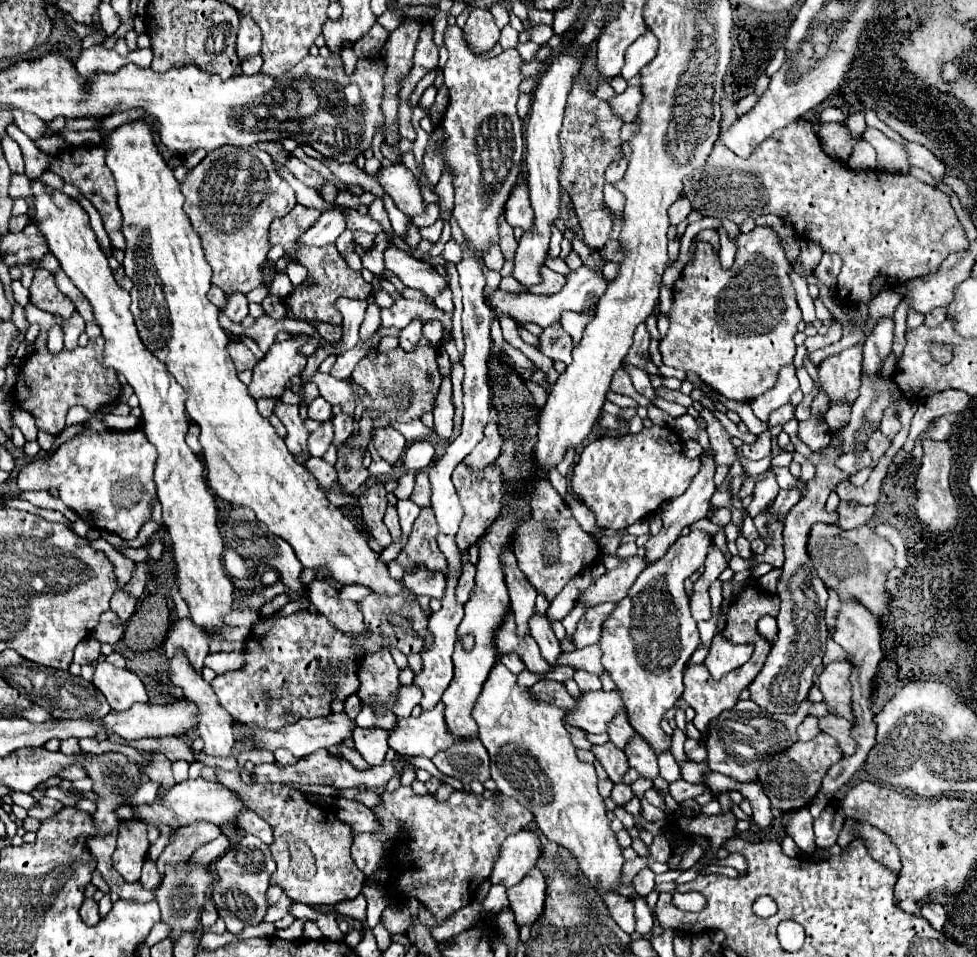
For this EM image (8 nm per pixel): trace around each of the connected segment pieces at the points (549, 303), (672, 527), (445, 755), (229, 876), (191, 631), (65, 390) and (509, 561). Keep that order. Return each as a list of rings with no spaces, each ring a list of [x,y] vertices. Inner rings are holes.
[[[581,266],[579,270],[571,272],[569,278],[567,278],[567,284],[561,292],[553,294],[553,296],[541,296],[541,294],[531,294],[531,292],[521,292],[521,294],[515,294],[515,292],[505,292],[501,288],[497,288],[491,296],[487,296],[487,302],[491,306],[491,310],[499,312],[499,314],[507,314],[511,316],[517,324],[527,324],[527,322],[533,322],[533,324],[539,324],[541,328],[549,326],[549,324],[555,324],[559,322],[561,314],[571,310],[571,312],[583,312],[583,310],[589,310],[591,306],[597,304],[597,300],[605,294],[605,288],[607,288],[607,280],[599,270],[595,268],[589,268],[589,266]]]
[[[709,452],[709,458],[701,464],[699,474],[693,478],[693,482],[691,482],[691,486],[685,490],[685,494],[679,496],[679,498],[675,498],[675,500],[671,500],[671,502],[667,502],[667,504],[659,510],[659,516],[661,516],[661,520],[663,520],[663,528],[661,528],[661,532],[659,532],[657,536],[651,536],[651,538],[647,540],[647,544],[645,544],[645,548],[647,548],[645,558],[647,558],[649,562],[659,560],[659,558],[667,552],[669,544],[673,544],[673,540],[677,540],[677,536],[681,534],[681,530],[683,530],[685,526],[691,526],[693,522],[697,522],[697,520],[701,520],[701,518],[707,516],[707,512],[709,512],[709,508],[711,508],[711,504],[709,504],[709,502],[711,502],[711,496],[713,496],[713,492],[717,490],[715,484],[713,484],[715,468],[717,468],[717,466],[715,466],[715,462],[713,462],[713,454]]]
[[[479,738],[455,740],[455,744],[433,758],[439,772],[445,776],[457,778],[463,786],[473,780],[485,784],[491,778],[489,774],[489,754]]]
[[[253,834],[243,836],[239,844],[235,844],[215,862],[217,884],[213,888],[213,902],[231,934],[239,934],[243,932],[245,926],[255,926],[263,922],[267,908],[269,908],[267,888],[271,884],[273,872],[275,872],[275,860],[271,856],[269,846],[263,844]]]
[[[177,620],[165,640],[167,662],[173,660],[175,650],[183,650],[193,670],[201,672],[203,660],[209,654],[209,640],[205,640],[205,632],[197,632],[197,626],[191,620]]]
[[[25,306],[25,318],[27,322],[37,322],[39,336],[35,340],[35,350],[27,356],[25,364],[19,370],[17,384],[13,388],[13,396],[19,408],[31,412],[35,416],[35,422],[41,430],[47,430],[49,434],[57,434],[65,426],[65,416],[71,406],[83,406],[89,412],[95,412],[101,406],[111,406],[117,402],[117,396],[121,392],[121,384],[113,372],[113,368],[103,366],[103,348],[105,340],[91,338],[85,348],[77,346],[75,350],[61,350],[59,354],[49,354],[45,348],[47,332],[58,323],[57,318],[48,313],[41,312],[39,308]]]
[[[505,552],[505,582],[509,584],[509,596],[511,596],[511,610],[515,614],[517,622],[517,634],[527,636],[529,634],[529,618],[535,610],[535,588],[527,584],[525,574],[519,570],[517,560],[513,552]]]

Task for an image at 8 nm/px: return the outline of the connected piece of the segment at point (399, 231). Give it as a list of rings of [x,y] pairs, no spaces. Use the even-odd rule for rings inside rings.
[[[385,196],[383,202],[385,202],[385,210],[387,210],[387,214],[389,214],[389,220],[391,220],[391,226],[393,226],[395,234],[397,234],[399,238],[405,238],[409,224],[413,224],[411,218],[409,218],[409,216],[401,216],[399,210],[397,210],[397,206],[391,202],[389,196]]]

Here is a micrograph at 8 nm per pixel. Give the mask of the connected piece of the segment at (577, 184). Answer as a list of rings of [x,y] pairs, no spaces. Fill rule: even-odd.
[[[583,76],[573,80],[573,88],[567,98],[563,128],[561,128],[561,148],[563,148],[563,166],[561,166],[561,188],[571,196],[573,210],[579,218],[585,244],[593,250],[601,250],[609,240],[612,230],[612,218],[605,211],[603,201],[603,182],[605,170],[621,160],[621,126],[623,120],[617,116],[611,106],[595,96],[589,82]]]

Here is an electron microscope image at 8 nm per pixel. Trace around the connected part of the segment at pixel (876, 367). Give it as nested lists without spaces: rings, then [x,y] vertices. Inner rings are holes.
[[[883,316],[875,322],[873,334],[867,336],[865,346],[863,346],[863,370],[869,376],[881,380],[879,376],[881,362],[889,356],[891,344],[893,344],[893,318]]]

